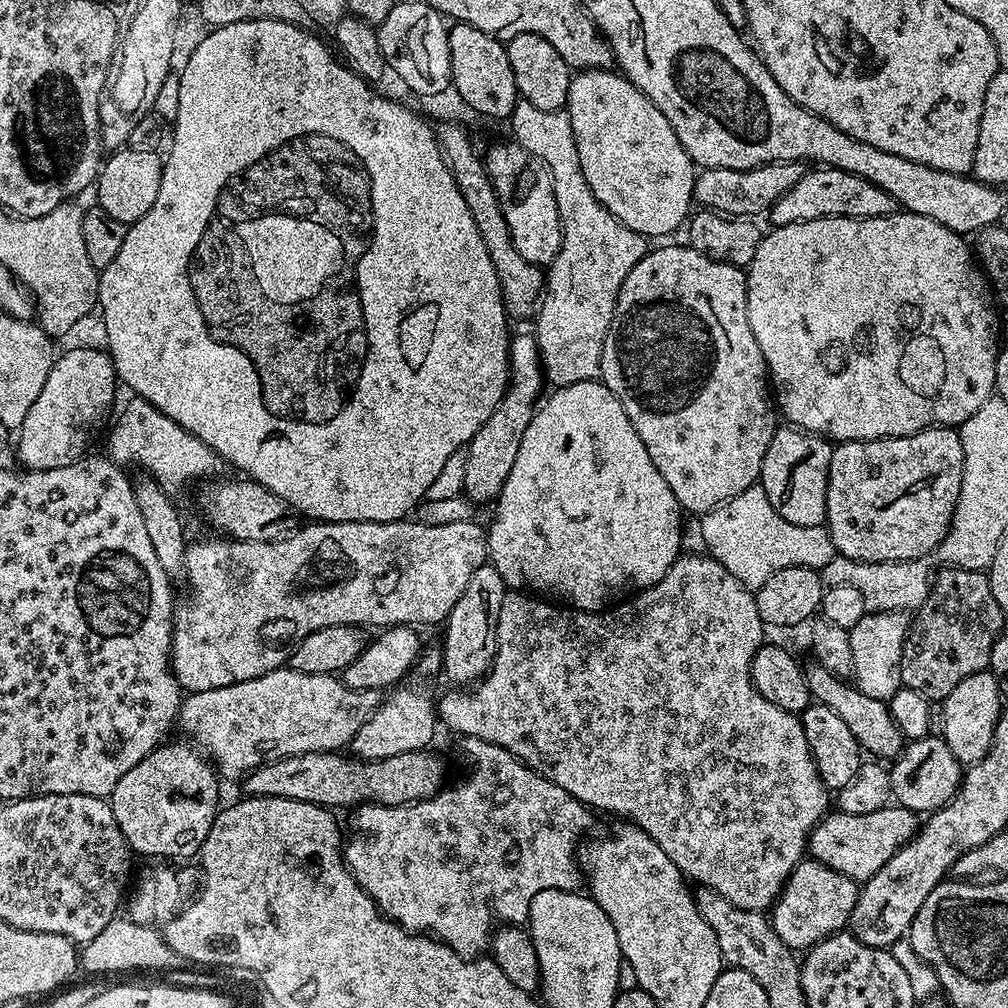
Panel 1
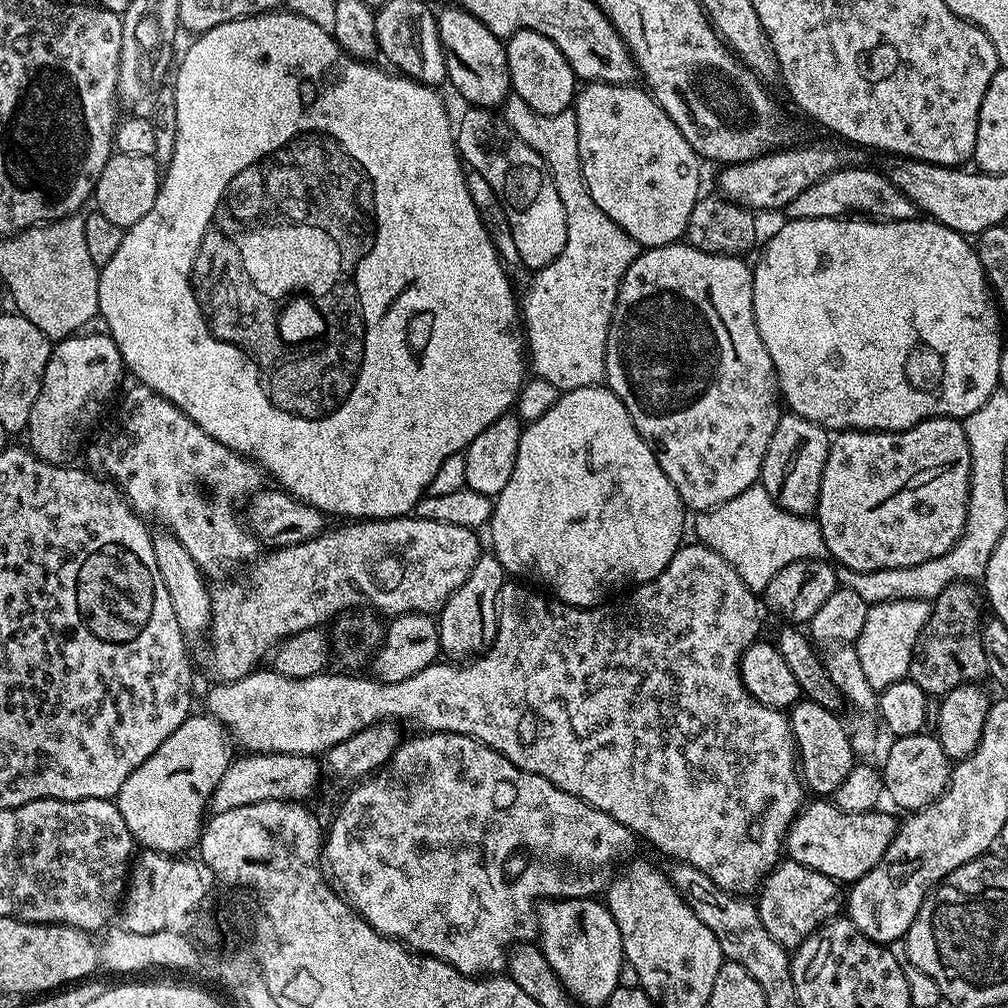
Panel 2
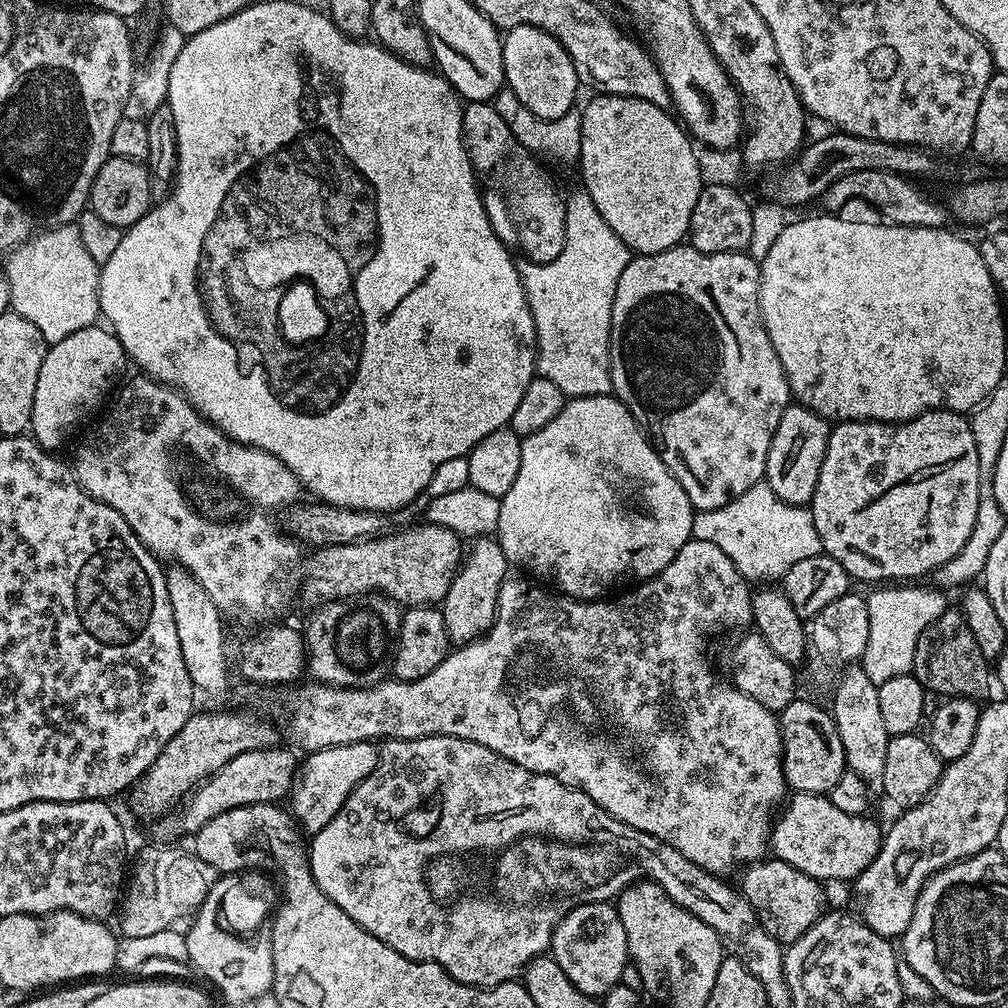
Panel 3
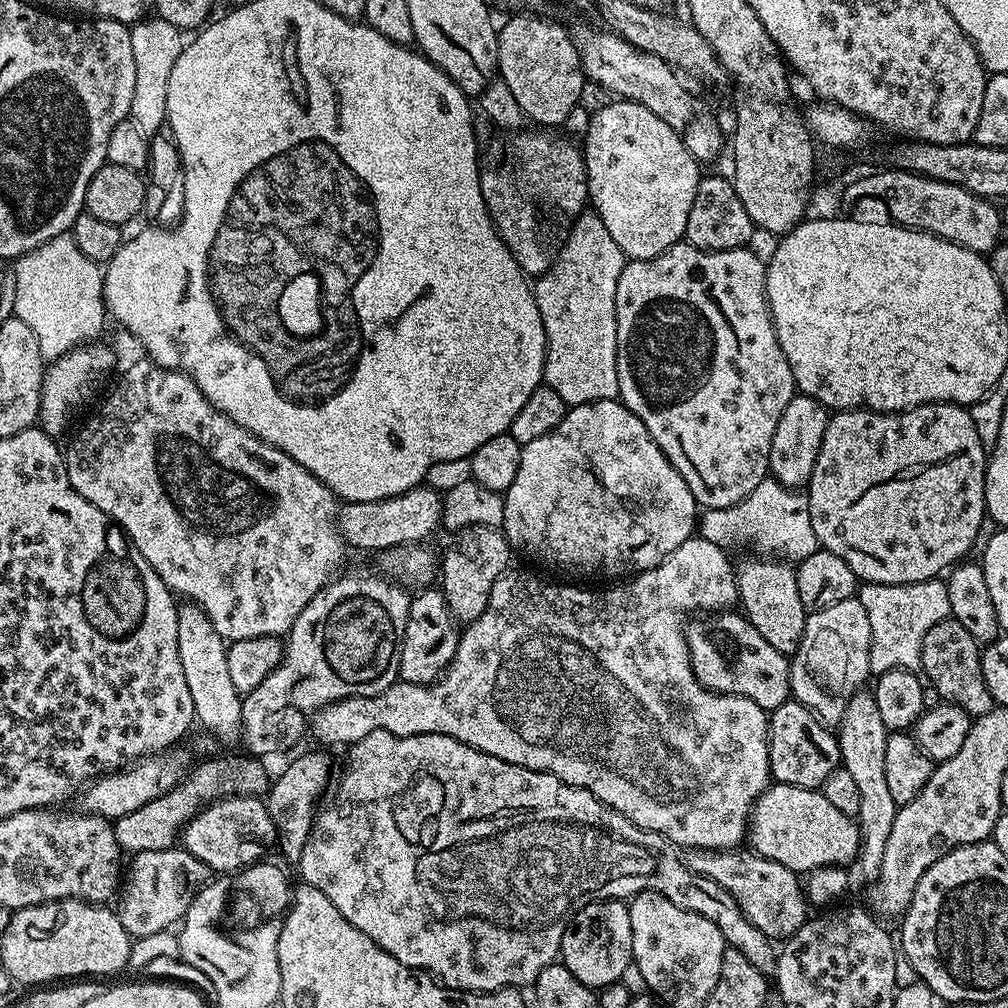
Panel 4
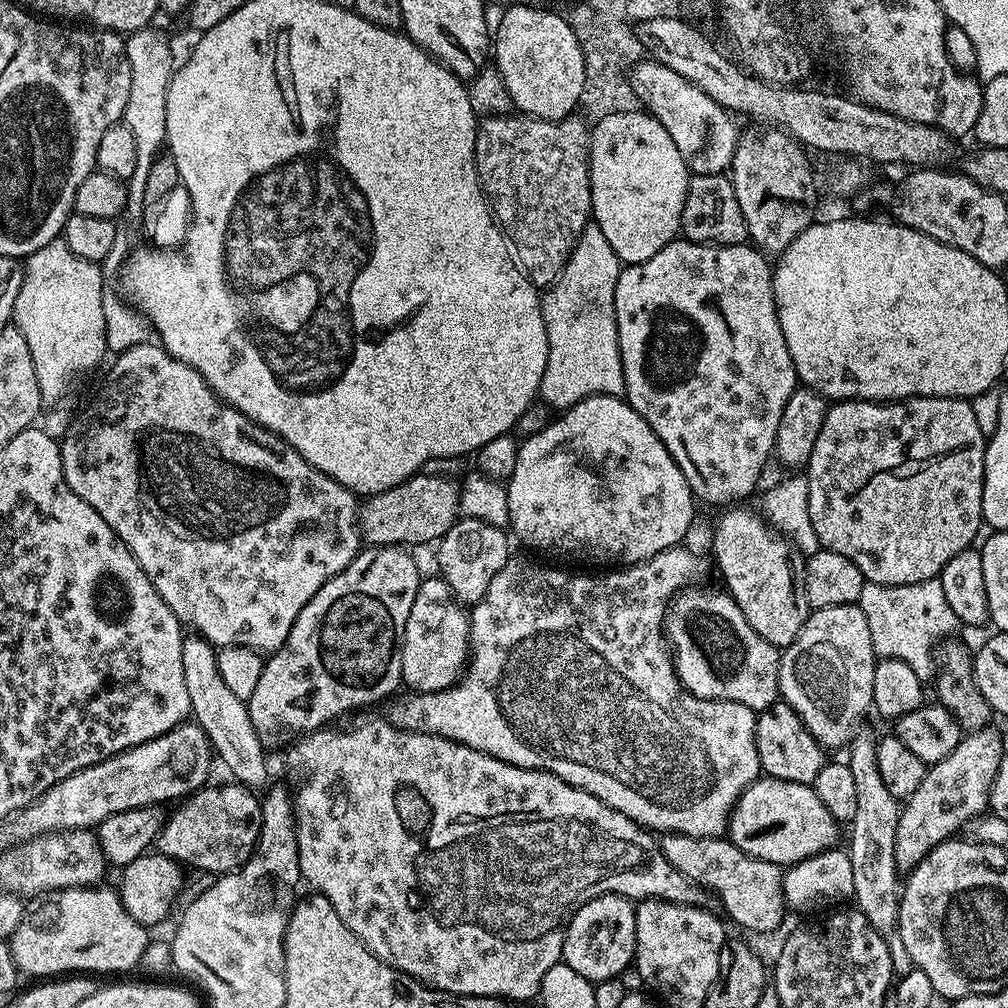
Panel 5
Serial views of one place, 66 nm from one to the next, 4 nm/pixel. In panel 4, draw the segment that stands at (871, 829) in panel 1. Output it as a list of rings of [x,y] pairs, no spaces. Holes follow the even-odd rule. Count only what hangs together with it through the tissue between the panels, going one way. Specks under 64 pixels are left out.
[[[773,783],[756,799],[748,816],[747,843],[757,856],[782,862],[791,872],[807,874],[816,868],[848,866],[857,859],[860,832],[853,817],[842,814],[815,788]]]

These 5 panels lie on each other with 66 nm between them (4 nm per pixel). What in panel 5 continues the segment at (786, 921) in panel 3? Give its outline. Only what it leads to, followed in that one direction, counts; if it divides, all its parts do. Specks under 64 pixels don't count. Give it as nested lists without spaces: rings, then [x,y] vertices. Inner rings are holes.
[[[674,832],[665,835],[659,841],[659,845],[662,854],[666,854],[670,866],[674,866],[674,870],[681,872],[687,880],[693,880],[697,886],[714,894],[715,899],[717,896],[721,906],[724,907],[725,914],[723,915],[729,921],[732,919],[738,927],[749,928],[752,932],[772,932],[783,922],[786,905],[784,903],[784,872],[781,865],[755,860],[750,854],[738,850],[738,846],[734,846],[731,840],[719,836],[694,838]]]

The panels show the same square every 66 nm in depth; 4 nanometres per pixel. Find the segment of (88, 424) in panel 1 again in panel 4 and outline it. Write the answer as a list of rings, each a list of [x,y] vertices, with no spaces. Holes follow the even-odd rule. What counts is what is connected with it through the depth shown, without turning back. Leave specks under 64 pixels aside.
[[[89,342],[62,354],[47,365],[42,394],[40,395],[39,427],[49,436],[59,437],[59,432],[72,420],[79,404],[84,404],[96,392],[96,387],[104,380],[104,375],[116,364],[116,356],[101,342]]]

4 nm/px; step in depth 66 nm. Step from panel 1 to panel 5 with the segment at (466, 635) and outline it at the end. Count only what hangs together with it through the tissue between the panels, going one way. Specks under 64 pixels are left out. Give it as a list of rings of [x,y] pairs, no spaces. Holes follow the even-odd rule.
[[[457,519],[454,526],[438,542],[440,548],[436,552],[436,560],[440,563],[439,575],[450,586],[456,599],[465,606],[475,606],[490,590],[490,582],[494,582],[494,574],[506,566],[510,559],[508,552],[509,533],[498,526],[490,526],[490,522]]]

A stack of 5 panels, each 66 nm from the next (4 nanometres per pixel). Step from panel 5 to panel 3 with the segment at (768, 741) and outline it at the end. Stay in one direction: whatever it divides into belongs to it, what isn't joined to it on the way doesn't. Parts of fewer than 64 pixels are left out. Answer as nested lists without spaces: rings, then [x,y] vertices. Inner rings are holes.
[[[797,698],[778,713],[778,719],[787,787],[793,793],[805,792],[819,796],[830,794],[838,778],[842,778],[846,771],[847,762],[833,713],[827,707],[819,708],[812,700]]]

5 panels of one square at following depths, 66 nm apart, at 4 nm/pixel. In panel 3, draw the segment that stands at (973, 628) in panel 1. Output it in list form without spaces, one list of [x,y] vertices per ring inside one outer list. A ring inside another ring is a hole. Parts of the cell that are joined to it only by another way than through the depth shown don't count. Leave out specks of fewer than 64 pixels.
[[[945,610],[918,638],[911,675],[920,679],[925,688],[937,691],[943,698],[966,696],[970,700],[983,701],[990,684],[990,661],[978,650],[970,626],[959,610]]]

